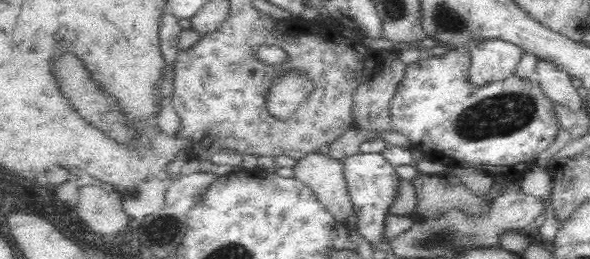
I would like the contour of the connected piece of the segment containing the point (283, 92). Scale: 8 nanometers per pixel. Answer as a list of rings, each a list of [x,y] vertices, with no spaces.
[[[288,74],[284,76],[276,86],[272,86],[268,94],[268,108],[278,118],[284,118],[292,114],[292,110],[306,98],[306,94],[312,90],[312,84],[306,82],[308,78]]]

